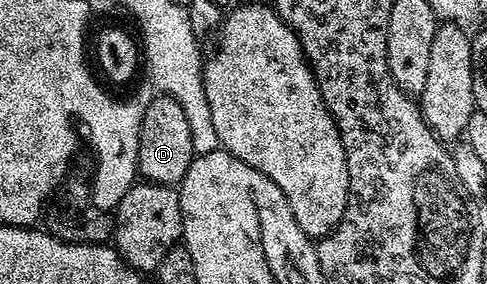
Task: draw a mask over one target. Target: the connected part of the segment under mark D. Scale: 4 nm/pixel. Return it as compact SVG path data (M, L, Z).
M156 94L148 102L145 117L141 121L137 161L139 175L148 183L178 185L183 182L189 165L195 160L193 135L189 133L189 121L181 110L181 105L167 95Z

